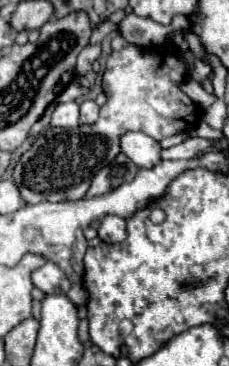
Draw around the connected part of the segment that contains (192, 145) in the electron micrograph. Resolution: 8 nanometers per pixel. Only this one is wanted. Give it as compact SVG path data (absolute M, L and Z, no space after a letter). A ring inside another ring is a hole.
M186 139L184 143L176 145L176 147L170 147L170 149L164 149L162 151L162 159L192 159L194 155L198 153L204 153L212 149L212 141L210 139Z

